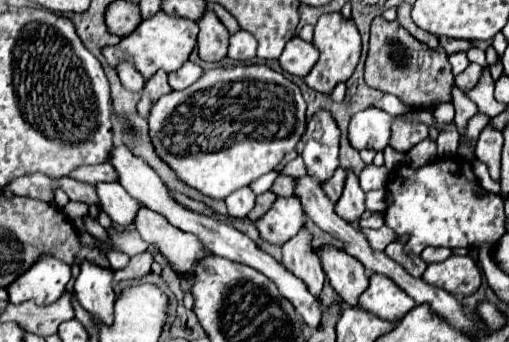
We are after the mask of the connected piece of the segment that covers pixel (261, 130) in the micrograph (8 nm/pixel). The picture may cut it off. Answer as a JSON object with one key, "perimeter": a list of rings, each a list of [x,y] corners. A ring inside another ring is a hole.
{"perimeter":[[[230,64],[206,70],[190,88],[162,96],[150,112],[150,138],[158,156],[168,162],[192,188],[212,198],[226,198],[274,170],[280,160],[296,148],[306,130],[306,102],[300,88],[282,72],[266,64]]]}

